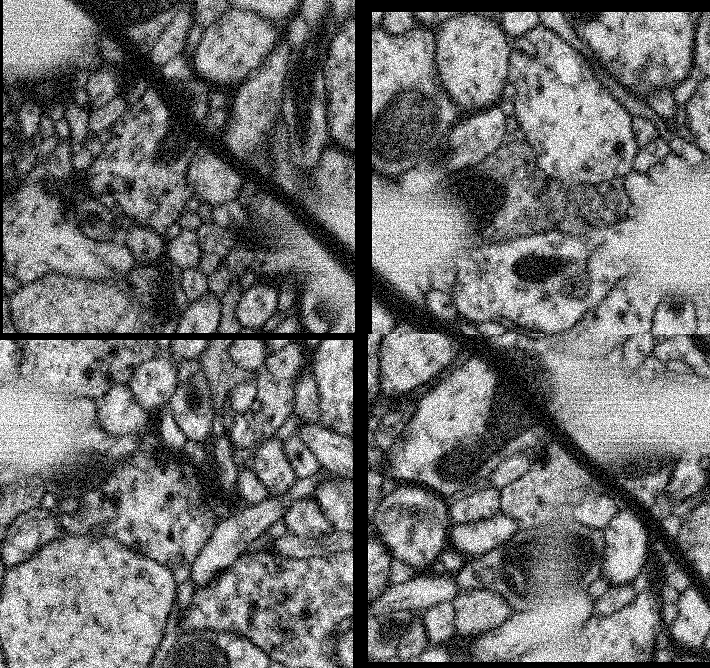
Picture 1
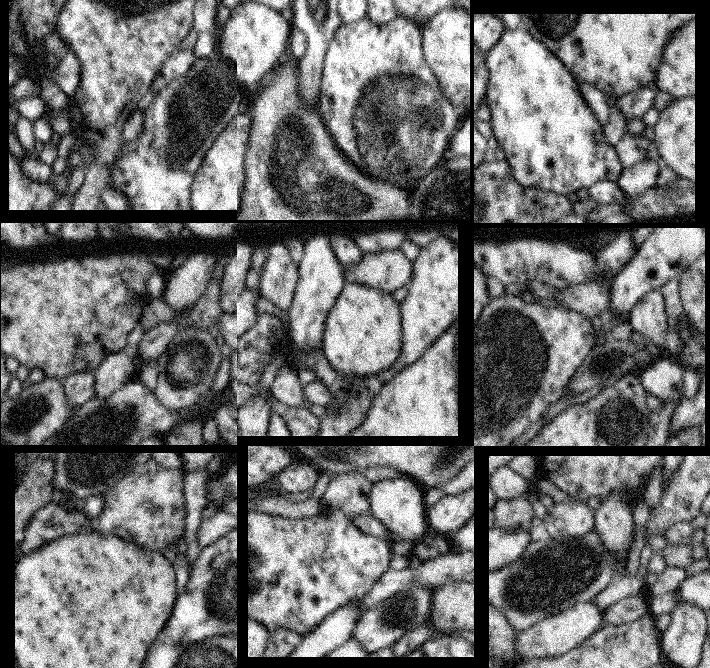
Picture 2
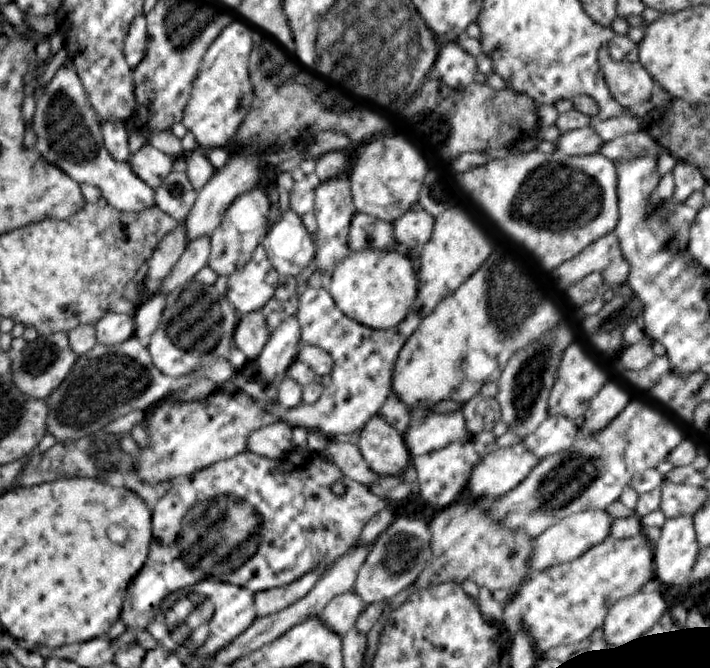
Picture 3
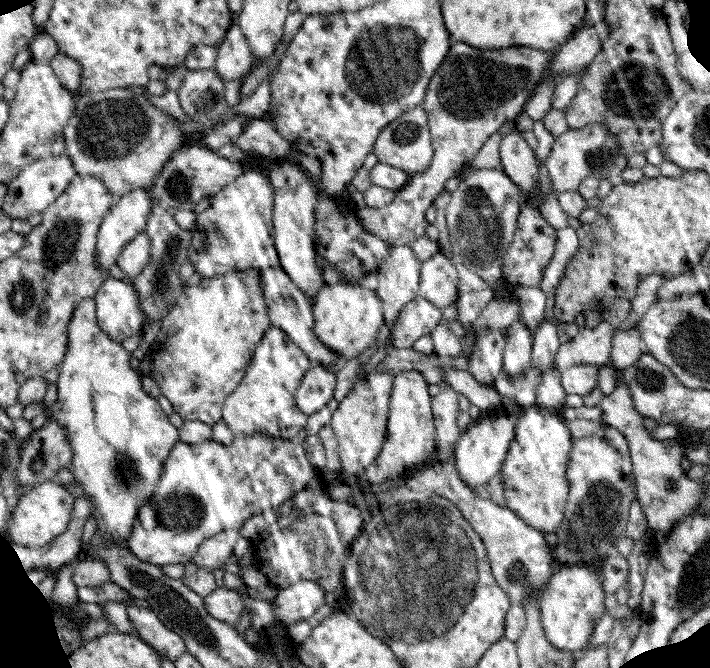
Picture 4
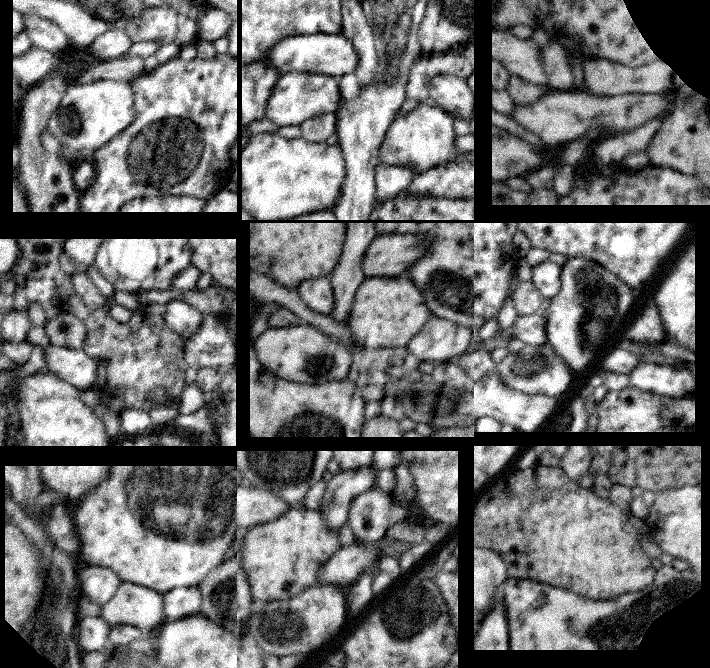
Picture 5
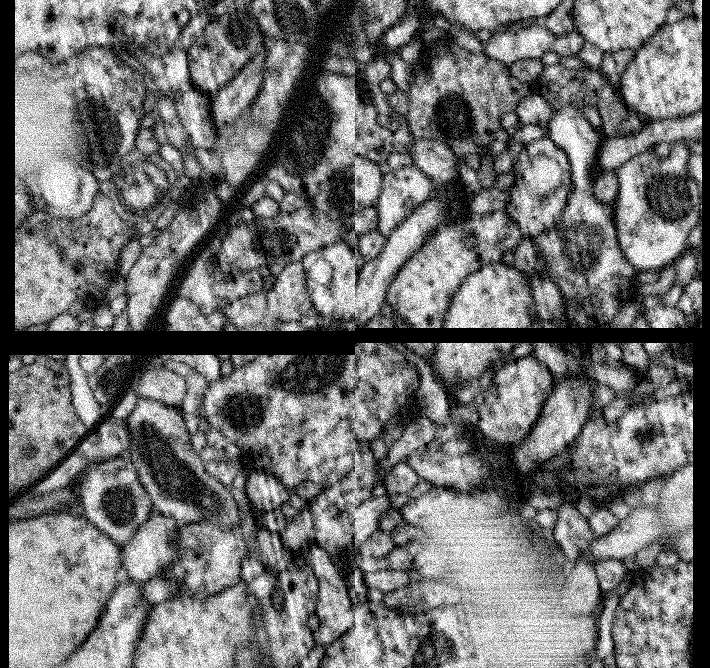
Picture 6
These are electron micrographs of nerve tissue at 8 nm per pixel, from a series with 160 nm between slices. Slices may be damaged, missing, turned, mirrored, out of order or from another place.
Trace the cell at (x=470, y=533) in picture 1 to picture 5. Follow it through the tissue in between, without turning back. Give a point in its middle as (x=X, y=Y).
(x=334, y=54)

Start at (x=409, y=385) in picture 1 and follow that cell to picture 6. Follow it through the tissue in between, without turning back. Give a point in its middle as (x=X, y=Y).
(x=354, y=284)

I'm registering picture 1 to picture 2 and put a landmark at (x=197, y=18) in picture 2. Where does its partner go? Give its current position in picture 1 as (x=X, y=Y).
(x=172, y=29)

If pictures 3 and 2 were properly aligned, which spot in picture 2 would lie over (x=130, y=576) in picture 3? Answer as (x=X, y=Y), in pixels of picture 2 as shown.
(x=148, y=633)

